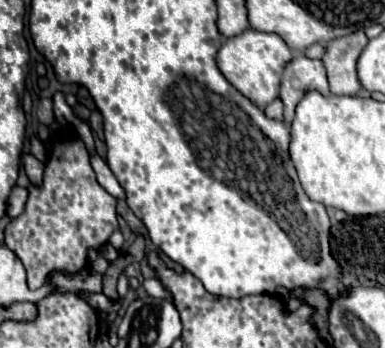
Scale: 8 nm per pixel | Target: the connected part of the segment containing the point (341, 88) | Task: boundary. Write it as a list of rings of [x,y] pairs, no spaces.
[[[355,31],[325,45],[325,55],[321,61],[327,69],[329,89],[333,95],[355,95],[361,89],[355,65],[367,41],[369,39],[363,31]]]

